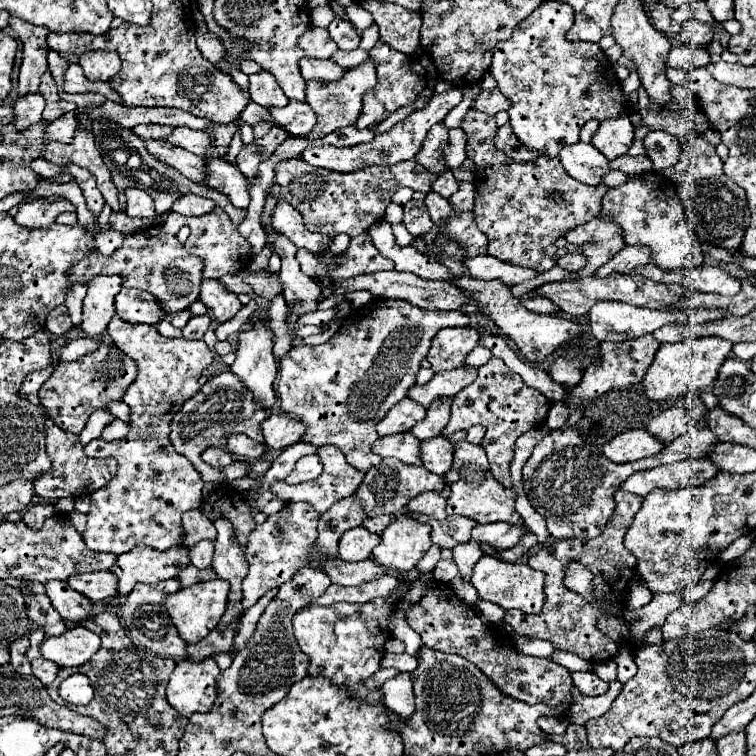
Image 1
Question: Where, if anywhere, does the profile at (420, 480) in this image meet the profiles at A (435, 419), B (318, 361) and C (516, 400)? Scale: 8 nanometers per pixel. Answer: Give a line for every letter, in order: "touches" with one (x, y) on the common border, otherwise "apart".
A: apart
B: touches (375, 465)
C: apart

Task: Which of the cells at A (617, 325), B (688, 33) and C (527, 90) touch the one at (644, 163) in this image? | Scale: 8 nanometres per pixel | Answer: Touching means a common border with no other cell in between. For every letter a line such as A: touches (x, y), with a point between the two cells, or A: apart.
A: apart
B: apart
C: apart

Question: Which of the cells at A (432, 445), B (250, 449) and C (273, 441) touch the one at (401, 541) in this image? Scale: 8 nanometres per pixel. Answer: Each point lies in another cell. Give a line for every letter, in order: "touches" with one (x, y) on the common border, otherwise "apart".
A: apart
B: apart
C: apart

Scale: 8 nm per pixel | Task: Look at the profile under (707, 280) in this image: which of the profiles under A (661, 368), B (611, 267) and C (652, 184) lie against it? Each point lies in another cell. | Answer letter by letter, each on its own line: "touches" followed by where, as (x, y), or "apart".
A: apart
B: touches (642, 265)
C: touches (676, 268)

